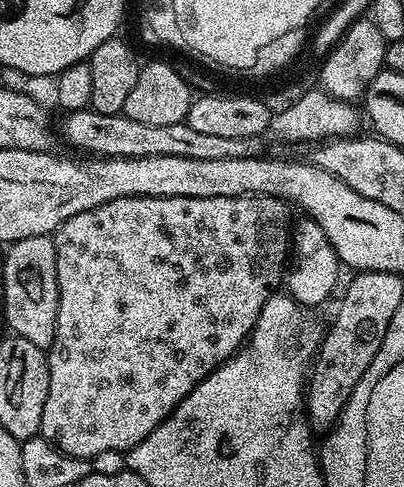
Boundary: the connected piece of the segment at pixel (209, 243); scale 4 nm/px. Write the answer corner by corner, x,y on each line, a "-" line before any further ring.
126,196
105,202
69,218
54,233
57,250
57,330
47,352
49,398
41,413
39,435
70,456
94,458
102,451
126,453
141,443
175,407
184,400
214,368
224,364
243,347
255,328
265,302
280,291
289,260
288,205
276,196
238,196
237,198
161,198

